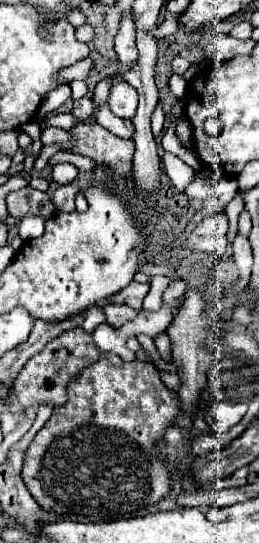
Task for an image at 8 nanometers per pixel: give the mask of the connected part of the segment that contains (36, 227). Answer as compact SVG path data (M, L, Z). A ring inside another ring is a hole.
M28 215L24 217L19 224L19 236L22 240L39 237L45 229L46 218L42 216Z

